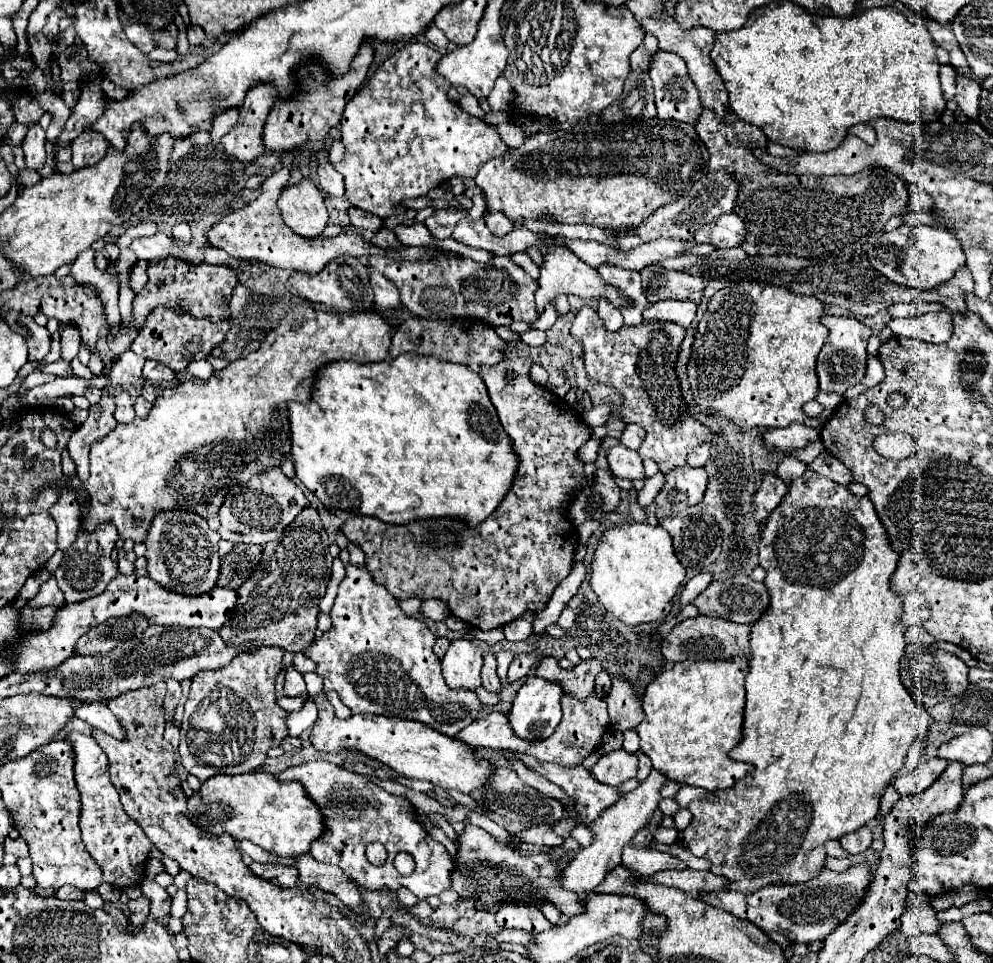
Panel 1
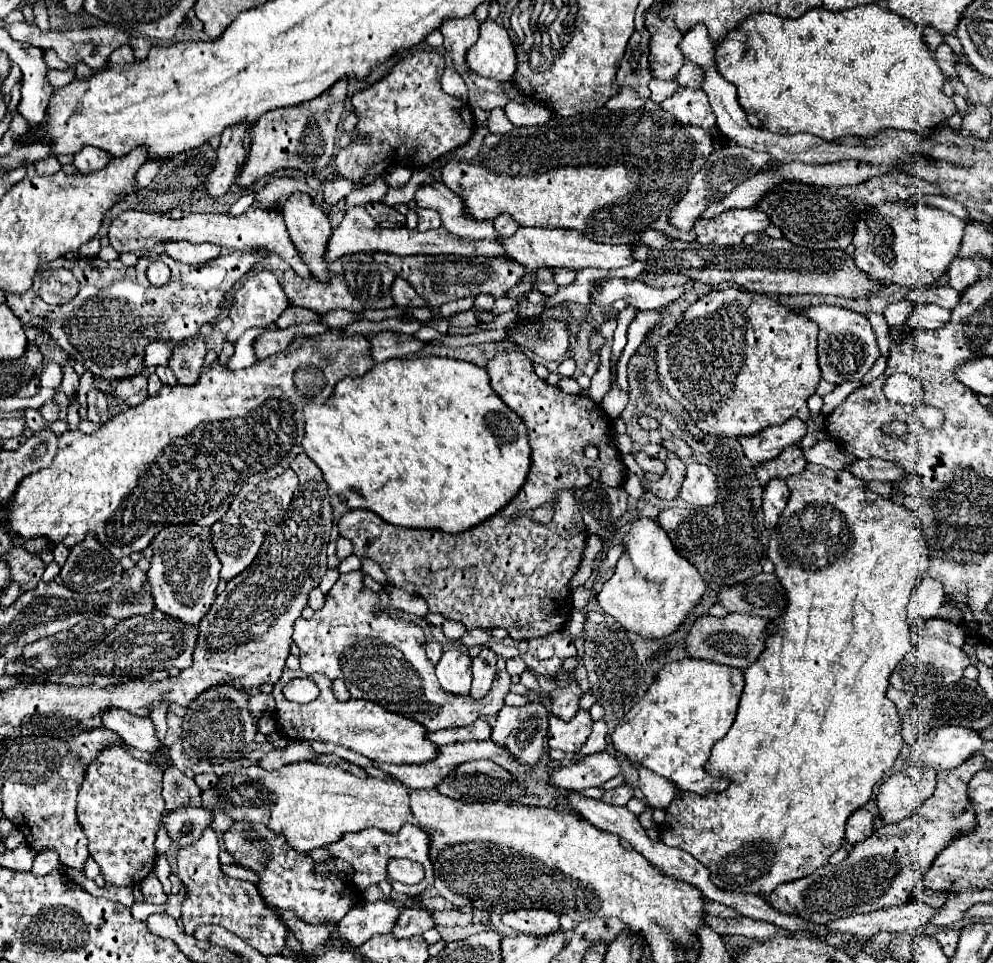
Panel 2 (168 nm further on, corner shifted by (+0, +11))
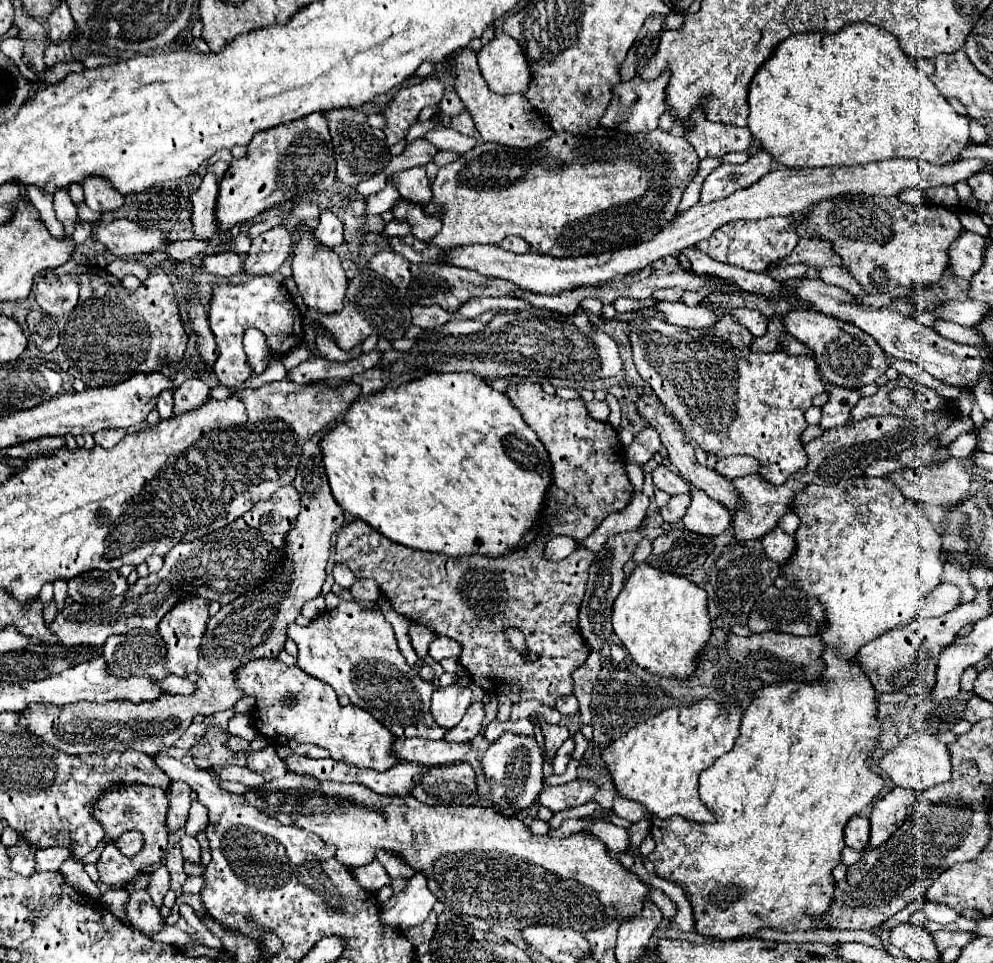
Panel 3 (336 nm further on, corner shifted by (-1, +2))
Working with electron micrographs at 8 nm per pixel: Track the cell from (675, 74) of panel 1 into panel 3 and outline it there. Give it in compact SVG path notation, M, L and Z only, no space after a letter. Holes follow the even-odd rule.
M693 108L691 114L683 120L675 120L679 132L693 144L699 158L721 158L727 152L743 152L749 150L753 136L749 128L727 126L723 122L707 120L707 114L701 108Z

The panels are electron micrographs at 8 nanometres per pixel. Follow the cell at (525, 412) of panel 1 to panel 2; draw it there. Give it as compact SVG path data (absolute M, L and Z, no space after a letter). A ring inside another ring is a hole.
M510 351L498 353L486 367L490 375L492 389L500 395L500 399L516 411L528 427L528 439L532 445L532 467L528 473L528 481L520 489L518 497L504 507L500 513L480 523L478 527L468 529L466 533L446 535L430 529L402 529L382 521L378 515L354 509L340 517L338 529L340 535L352 541L354 555L360 559L376 561L388 577L388 583L408 591L410 595L418 595L426 599L430 613L440 613L446 619L460 621L466 629L494 629L504 627L508 635L516 641L542 637L554 631L562 631L572 607L572 591L570 579L580 567L582 553L586 547L586 527L582 523L582 513L574 501L574 489L582 485L590 485L594 477L588 473L590 467L598 469L598 481L610 487L624 487L626 483L626 465L616 447L614 455L614 439L608 435L608 415L604 419L604 411L586 395L566 395L558 387L536 377L530 359L524 353ZM594 445L600 451L596 461L586 459L584 447ZM550 497L556 497L554 519L546 525L530 519L530 511L544 505Z

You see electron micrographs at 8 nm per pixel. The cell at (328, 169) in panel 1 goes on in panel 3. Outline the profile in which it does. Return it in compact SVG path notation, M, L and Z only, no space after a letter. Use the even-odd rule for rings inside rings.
M325 210L319 218L319 226L315 230L315 236L327 248L335 248L343 242L343 222L337 218L337 214L333 214L331 210Z

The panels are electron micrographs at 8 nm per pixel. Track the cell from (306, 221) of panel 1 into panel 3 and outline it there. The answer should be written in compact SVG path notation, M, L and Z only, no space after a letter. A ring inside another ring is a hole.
M303 222L295 226L293 234L297 236L297 242L293 248L295 256L293 256L293 266L291 266L293 280L297 282L307 308L313 308L319 312L339 312L343 308L343 298L345 298L345 288L347 288L347 276L345 276L339 256L333 250L323 248L323 244L315 240L315 232Z

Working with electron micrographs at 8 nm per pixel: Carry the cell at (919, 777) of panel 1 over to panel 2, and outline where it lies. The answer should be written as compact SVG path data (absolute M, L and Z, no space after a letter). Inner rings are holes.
M906 767L904 771L890 775L876 795L876 807L882 823L898 823L912 815L926 797L932 795L934 783L936 773L926 771L924 767Z

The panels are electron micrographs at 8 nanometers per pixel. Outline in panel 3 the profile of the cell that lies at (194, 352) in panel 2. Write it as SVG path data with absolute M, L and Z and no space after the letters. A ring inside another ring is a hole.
M197 376L185 378L185 382L179 384L179 388L175 388L173 392L173 400L175 400L173 414L189 412L201 406L207 400L207 396L209 396L209 388L205 382L201 382Z

